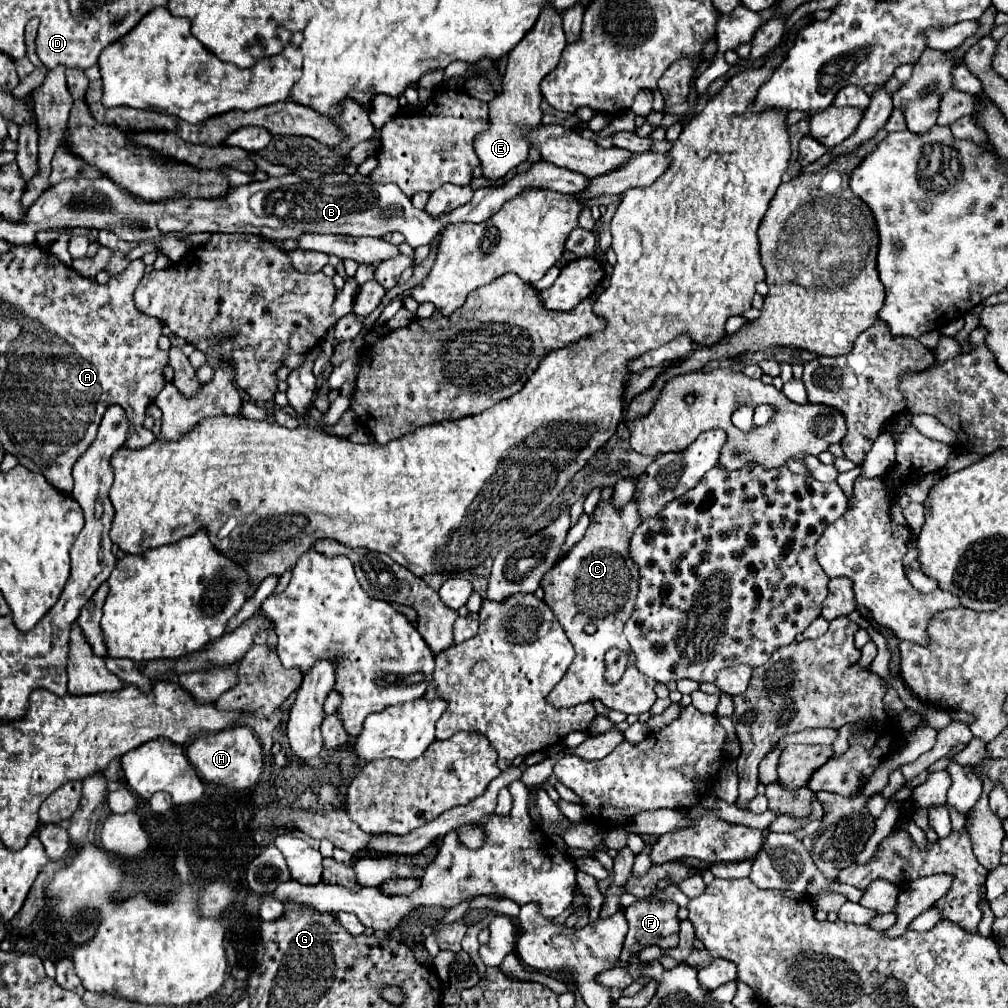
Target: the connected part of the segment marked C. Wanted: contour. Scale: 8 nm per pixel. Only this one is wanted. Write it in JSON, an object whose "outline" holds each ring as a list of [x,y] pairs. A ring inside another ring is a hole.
{"outline":[[[613,498],[601,502],[595,508],[593,518],[597,520],[597,524],[591,524],[585,536],[541,580],[541,586],[545,588],[543,600],[553,610],[575,648],[573,664],[569,666],[561,682],[547,694],[547,702],[555,708],[565,708],[597,698],[607,708],[639,716],[651,710],[657,694],[653,690],[655,680],[649,680],[647,676],[637,672],[635,656],[623,634],[623,626],[633,612],[641,582],[639,568],[629,556],[629,540],[633,536],[633,530],[641,524],[641,516],[637,516],[637,500],[629,500],[623,508],[615,508]],[[589,624],[597,628],[595,634],[585,632]],[[611,648],[619,648],[629,656],[629,666],[617,684],[607,684],[603,678],[605,654]]]}

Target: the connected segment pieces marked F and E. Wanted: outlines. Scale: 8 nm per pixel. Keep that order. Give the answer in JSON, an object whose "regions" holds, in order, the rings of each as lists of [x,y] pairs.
{"regions":[[[[637,900],[625,908],[629,920],[629,932],[625,940],[625,950],[631,954],[645,946],[657,944],[661,948],[675,948],[679,944],[679,906],[671,900],[651,902]]],[[[545,4],[541,10],[541,16],[537,18],[533,30],[525,34],[525,38],[509,52],[509,64],[507,72],[503,76],[503,94],[499,98],[493,98],[489,102],[489,118],[491,128],[477,136],[475,140],[475,152],[481,160],[483,176],[497,180],[503,178],[511,168],[517,168],[529,152],[527,140],[523,140],[523,132],[541,124],[541,80],[557,66],[561,52],[567,44],[565,32],[563,32],[563,16],[553,8],[553,4]]]]}

